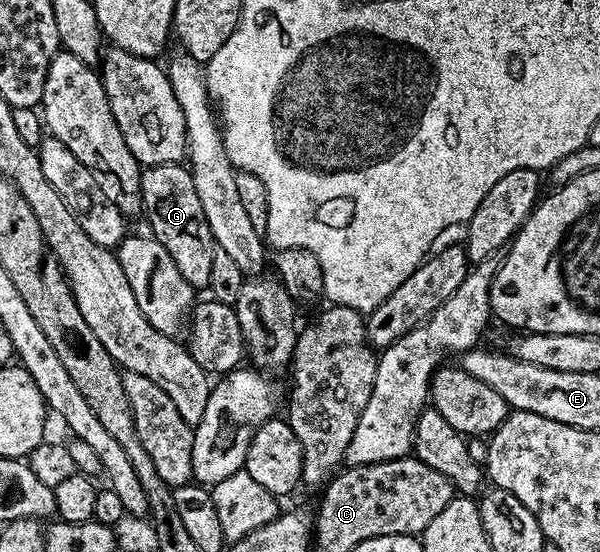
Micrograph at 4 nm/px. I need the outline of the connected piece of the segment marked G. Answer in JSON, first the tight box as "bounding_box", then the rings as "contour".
{"bounding_box":[140,163,218,291],"contour":[[[166,163],[150,166],[140,175],[140,208],[142,217],[148,220],[151,236],[174,259],[182,279],[190,287],[203,291],[212,281],[212,268],[218,258],[218,246],[206,223],[206,211],[202,211],[202,199],[198,199],[198,187],[194,187],[192,170],[184,163]]]}

